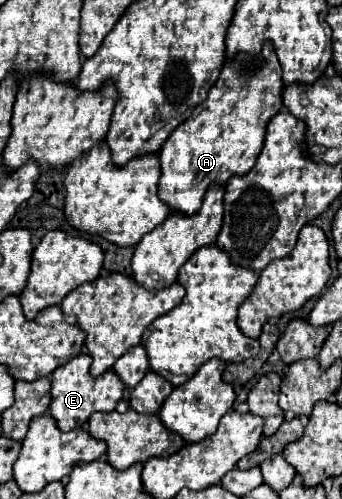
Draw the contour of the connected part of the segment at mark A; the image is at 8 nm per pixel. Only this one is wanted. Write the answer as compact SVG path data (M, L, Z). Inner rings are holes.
M271 42L263 46L263 56L267 62L255 70L247 70L245 62L227 62L207 100L161 146L159 198L171 212L195 214L211 186L225 186L231 176L243 176L255 166L263 148L267 122L283 110L281 64L273 54Z

